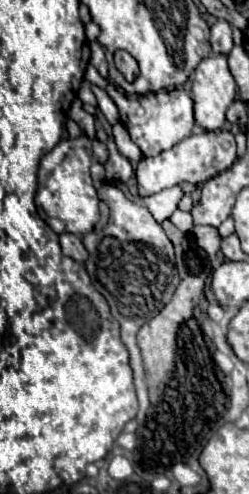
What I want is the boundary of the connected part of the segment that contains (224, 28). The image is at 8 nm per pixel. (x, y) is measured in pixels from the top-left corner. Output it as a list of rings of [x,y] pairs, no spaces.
[[[217,20],[211,26],[211,46],[215,54],[229,54],[233,48],[233,30],[227,20]]]

